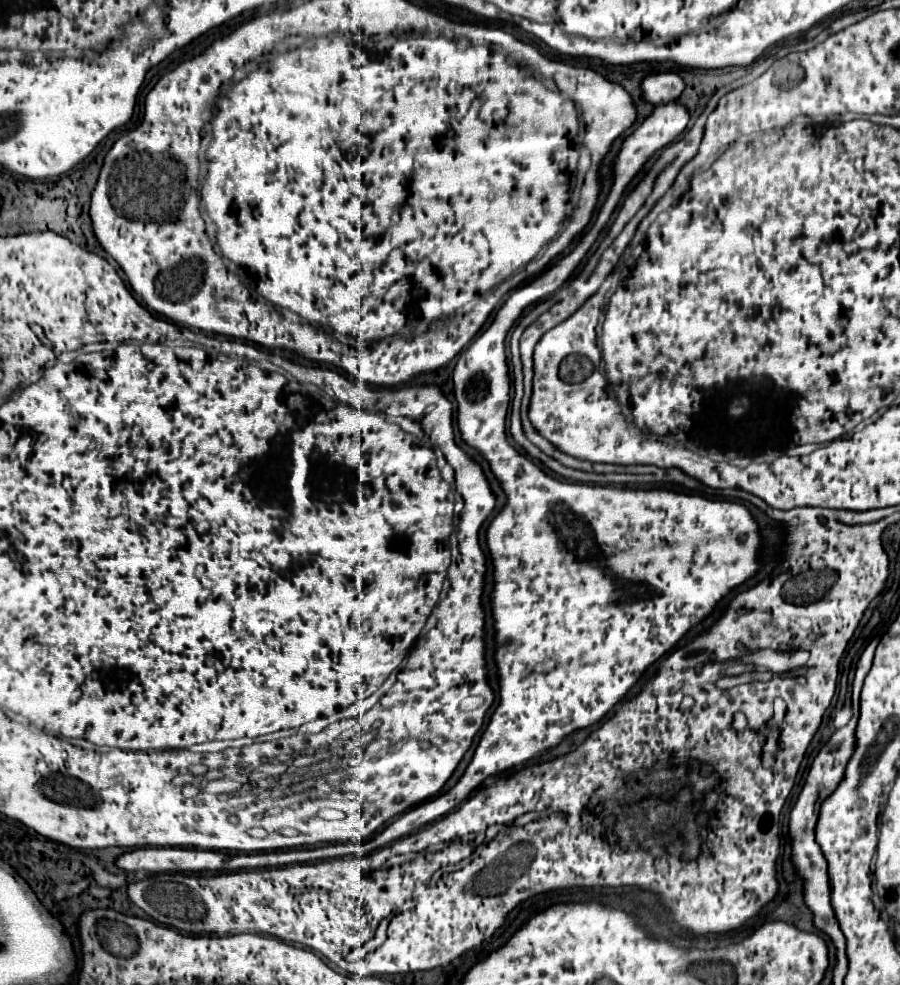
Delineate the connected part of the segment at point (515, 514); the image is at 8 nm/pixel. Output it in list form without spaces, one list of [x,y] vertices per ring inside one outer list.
[[[664,103],[664,105],[658,105],[652,115],[648,119],[644,119],[644,123],[630,135],[624,139],[622,143],[622,149],[614,161],[614,183],[612,183],[612,191],[606,199],[606,203],[602,205],[600,213],[598,213],[598,219],[596,223],[590,227],[590,231],[576,243],[576,247],[572,249],[570,255],[562,257],[554,267],[550,267],[548,271],[544,271],[538,279],[534,279],[532,283],[528,283],[526,287],[522,289],[516,289],[508,299],[506,303],[500,307],[500,311],[496,313],[492,325],[482,333],[478,335],[470,347],[458,357],[458,363],[454,367],[454,395],[456,395],[456,401],[458,401],[458,427],[460,427],[460,433],[462,433],[462,439],[466,445],[470,445],[472,449],[476,449],[488,463],[490,463],[490,469],[492,473],[496,475],[502,491],[506,493],[506,503],[502,507],[502,511],[490,521],[488,525],[488,531],[486,531],[486,545],[488,545],[488,551],[490,551],[490,557],[492,557],[492,565],[494,565],[494,587],[492,587],[492,593],[490,593],[490,601],[492,601],[492,619],[494,619],[494,629],[496,629],[496,635],[494,635],[494,641],[496,641],[496,651],[494,651],[494,661],[496,661],[496,667],[498,667],[498,685],[500,685],[500,703],[498,703],[498,709],[492,713],[490,717],[490,723],[488,727],[484,729],[482,737],[480,737],[480,743],[474,751],[474,757],[470,761],[470,765],[466,767],[464,775],[458,779],[458,783],[442,793],[442,795],[436,795],[424,803],[420,803],[418,807],[414,807],[412,811],[406,811],[404,815],[400,815],[400,819],[394,819],[384,831],[376,833],[374,839],[366,841],[366,843],[360,843],[360,845],[354,845],[354,843],[338,843],[338,845],[324,845],[324,847],[316,847],[316,849],[292,849],[292,851],[274,851],[274,853],[268,853],[268,855],[232,855],[232,853],[220,853],[220,851],[204,851],[204,849],[180,849],[180,847],[162,847],[162,849],[156,849],[156,847],[142,847],[142,849],[134,849],[134,851],[128,851],[124,853],[122,857],[118,857],[116,865],[124,871],[146,871],[146,873],[200,873],[200,871],[242,871],[242,869],[262,869],[262,867],[284,867],[284,865],[294,865],[294,863],[308,863],[308,861],[320,861],[320,859],[334,859],[334,857],[346,857],[346,855],[356,855],[356,857],[364,857],[384,845],[388,845],[390,841],[396,841],[440,817],[444,817],[446,813],[450,813],[452,809],[456,809],[474,789],[478,789],[486,779],[494,777],[494,775],[500,775],[504,771],[510,771],[518,765],[526,765],[528,761],[544,755],[546,751],[554,749],[556,745],[562,743],[564,737],[568,737],[570,733],[578,731],[578,729],[586,729],[594,723],[598,723],[608,711],[614,709],[616,703],[620,703],[630,689],[636,687],[636,683],[640,681],[640,677],[646,673],[648,667],[652,667],[662,655],[666,655],[672,647],[678,645],[678,641],[682,641],[686,637],[686,633],[700,625],[708,615],[714,613],[716,605],[720,603],[720,599],[724,599],[730,591],[738,589],[742,583],[750,581],[760,569],[762,569],[762,557],[760,557],[760,551],[762,551],[762,535],[760,535],[760,527],[756,523],[756,519],[752,517],[752,513],[748,511],[748,507],[744,503],[736,503],[736,501],[722,501],[722,499],[708,498],[703,495],[688,495],[688,493],[682,493],[682,491],[674,491],[674,489],[628,489],[628,487],[602,487],[602,485],[586,485],[586,483],[568,483],[568,481],[560,481],[560,479],[554,479],[552,475],[544,473],[538,465],[534,465],[528,457],[520,455],[506,439],[506,411],[508,411],[508,403],[510,403],[510,375],[508,375],[508,365],[506,365],[506,349],[504,349],[504,339],[510,331],[510,327],[514,325],[514,321],[522,315],[522,311],[534,303],[540,303],[542,299],[553,295],[568,279],[570,275],[574,273],[574,269],[580,265],[580,261],[586,257],[586,253],[590,251],[590,247],[594,245],[594,241],[598,239],[598,235],[602,233],[602,229],[608,225],[614,209],[618,207],[618,201],[620,197],[624,195],[626,187],[630,185],[630,181],[638,175],[638,171],[648,163],[648,159],[664,149],[666,145],[670,145],[688,125],[690,121],[690,113],[684,105],[680,103]]]

